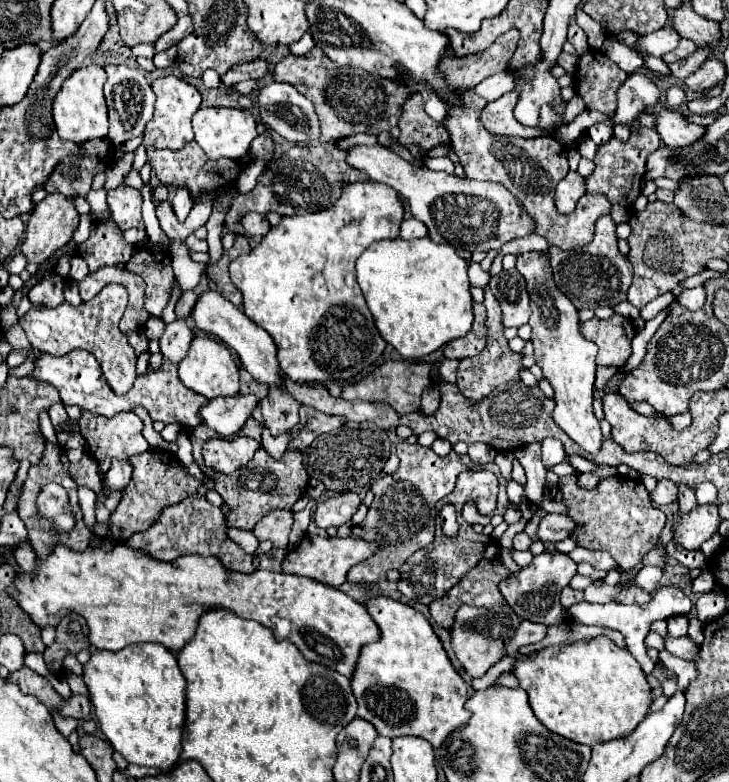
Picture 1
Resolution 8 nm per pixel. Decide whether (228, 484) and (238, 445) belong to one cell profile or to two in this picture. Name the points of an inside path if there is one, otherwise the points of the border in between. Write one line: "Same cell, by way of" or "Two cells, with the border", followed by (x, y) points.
Two cells, with the border (206, 465), (206, 467), (209, 467), (210, 469), (213, 469), (214, 471), (220, 473), (234, 474), (235, 472), (238, 472)

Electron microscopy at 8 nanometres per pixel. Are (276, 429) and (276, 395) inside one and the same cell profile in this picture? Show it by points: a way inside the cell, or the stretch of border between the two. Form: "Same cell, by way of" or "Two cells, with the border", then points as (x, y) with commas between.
Same cell, by way of (275, 412)

